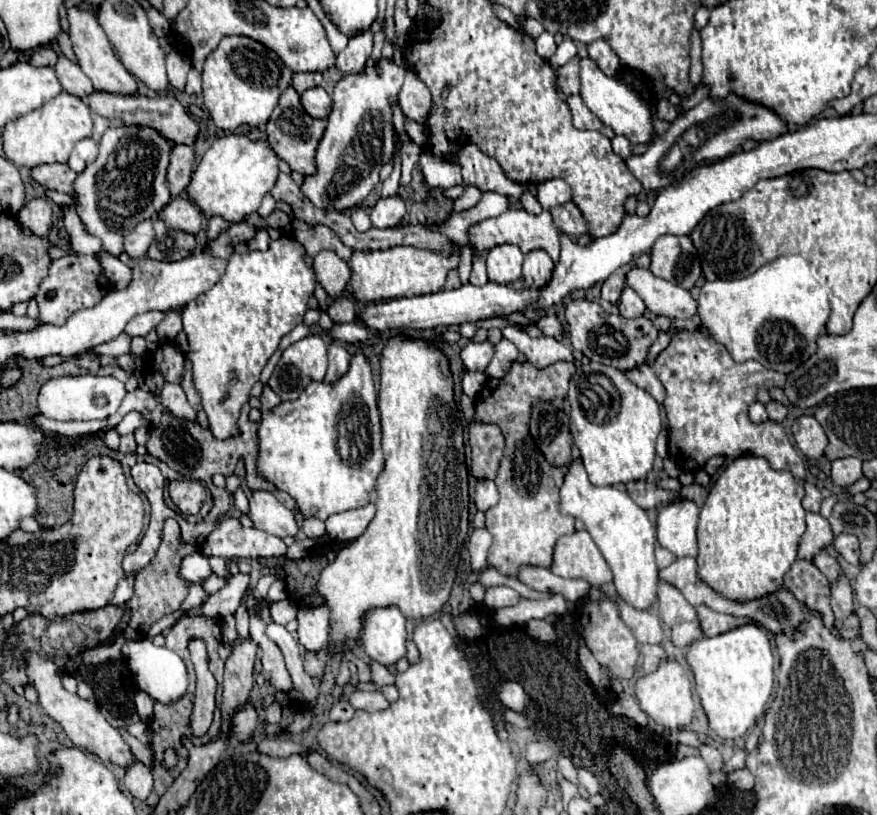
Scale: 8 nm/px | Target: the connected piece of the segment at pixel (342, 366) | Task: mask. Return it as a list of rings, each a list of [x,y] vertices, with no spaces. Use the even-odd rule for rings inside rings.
[[[332,341],[328,345],[328,359],[330,359],[330,367],[324,377],[324,383],[336,383],[350,367],[350,353],[342,345]]]

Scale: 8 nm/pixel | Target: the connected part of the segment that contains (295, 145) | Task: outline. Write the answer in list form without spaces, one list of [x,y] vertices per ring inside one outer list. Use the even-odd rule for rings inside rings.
[[[290,85],[278,99],[278,105],[272,111],[272,117],[268,119],[266,133],[268,133],[268,143],[276,151],[280,159],[284,159],[292,171],[298,171],[302,175],[312,175],[314,171],[314,151],[316,143],[320,141],[320,135],[324,133],[326,121],[324,119],[314,119],[308,113],[304,113],[304,107],[300,103],[300,93]]]

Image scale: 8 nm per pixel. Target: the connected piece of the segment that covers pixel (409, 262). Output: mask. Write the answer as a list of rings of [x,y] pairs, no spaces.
[[[452,243],[452,251],[448,255],[444,251],[430,251],[418,247],[392,247],[386,251],[354,251],[354,255],[348,261],[352,269],[348,291],[358,301],[364,303],[436,293],[444,287],[448,271],[458,269],[460,253],[462,247],[458,243]]]

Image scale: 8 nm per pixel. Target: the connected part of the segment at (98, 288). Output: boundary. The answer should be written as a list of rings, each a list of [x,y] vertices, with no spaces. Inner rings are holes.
[[[64,255],[52,261],[46,279],[38,287],[36,301],[40,309],[40,321],[52,325],[66,323],[68,315],[84,307],[94,307],[108,291],[110,291],[110,281],[106,279],[102,265],[92,255]]]

